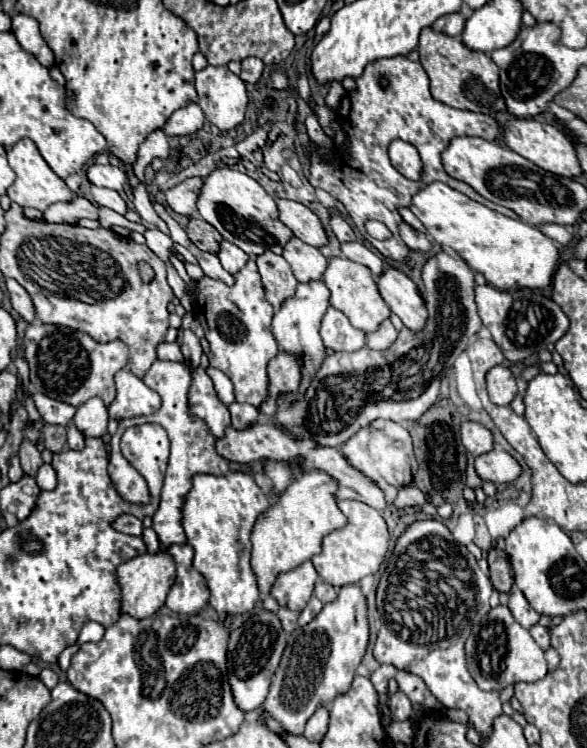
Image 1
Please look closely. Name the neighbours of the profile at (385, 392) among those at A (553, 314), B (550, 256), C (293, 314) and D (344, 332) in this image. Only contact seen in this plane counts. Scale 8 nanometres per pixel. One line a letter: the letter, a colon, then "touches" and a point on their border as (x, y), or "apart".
A: touches (476, 306)
B: touches (461, 258)
C: touches (310, 380)
D: touches (349, 351)

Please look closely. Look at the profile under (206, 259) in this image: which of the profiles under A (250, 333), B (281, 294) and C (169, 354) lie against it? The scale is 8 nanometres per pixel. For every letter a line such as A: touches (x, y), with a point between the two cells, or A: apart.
A: touches (222, 280)
B: apart
C: apart

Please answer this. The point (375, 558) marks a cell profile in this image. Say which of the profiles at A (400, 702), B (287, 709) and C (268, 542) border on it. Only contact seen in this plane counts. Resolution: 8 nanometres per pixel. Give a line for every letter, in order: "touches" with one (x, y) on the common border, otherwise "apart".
A: apart
B: touches (347, 584)
C: touches (332, 530)

